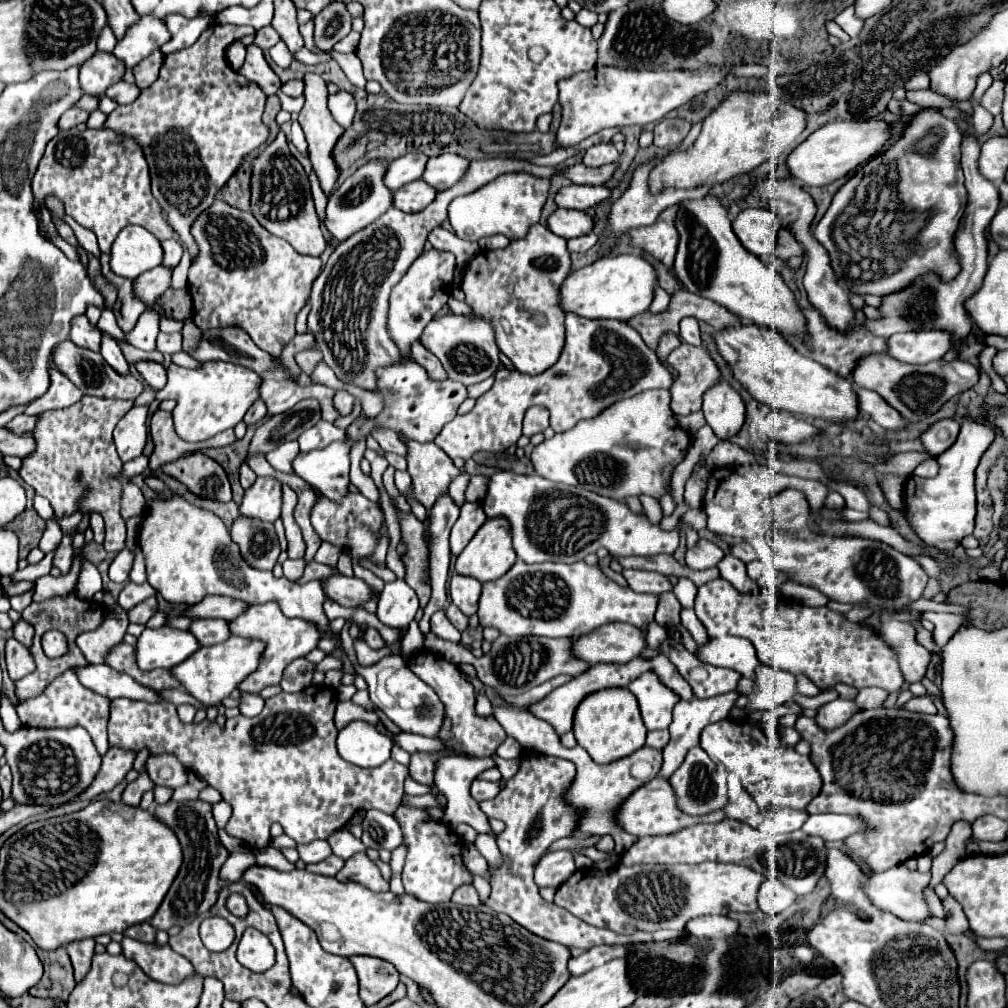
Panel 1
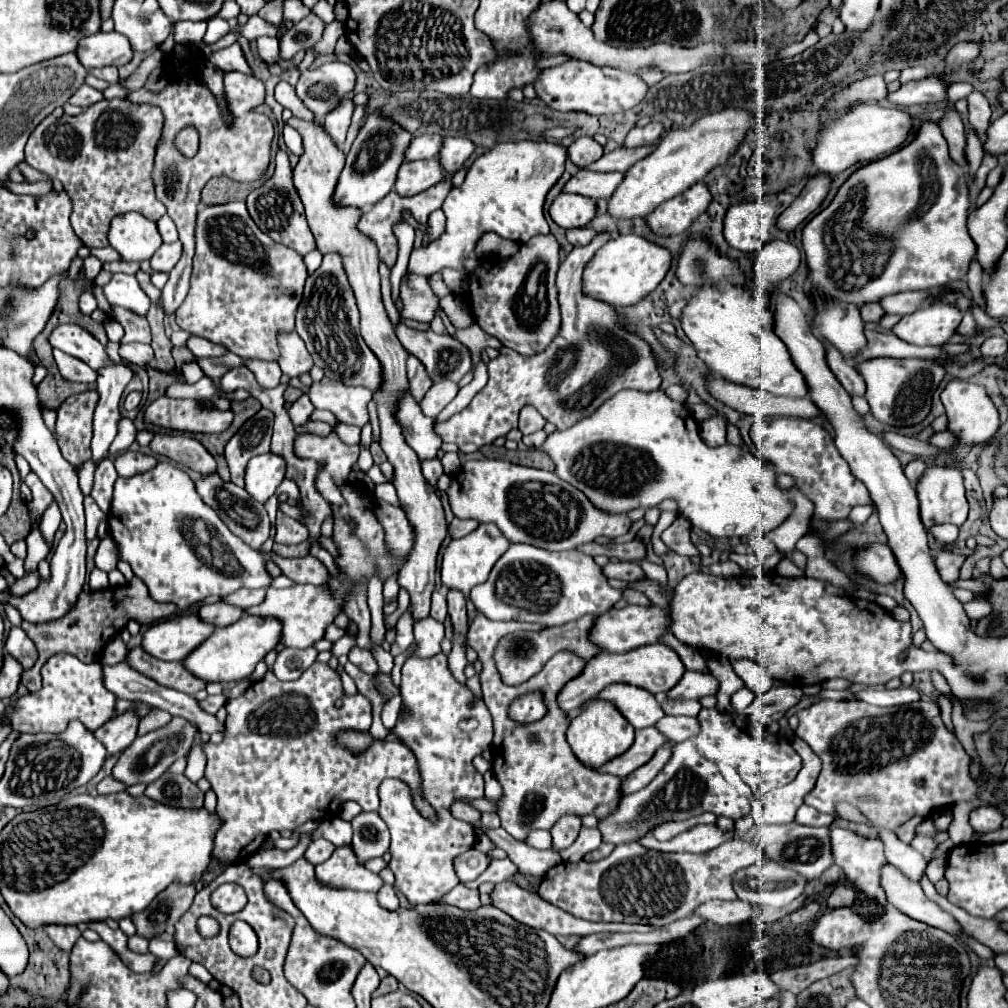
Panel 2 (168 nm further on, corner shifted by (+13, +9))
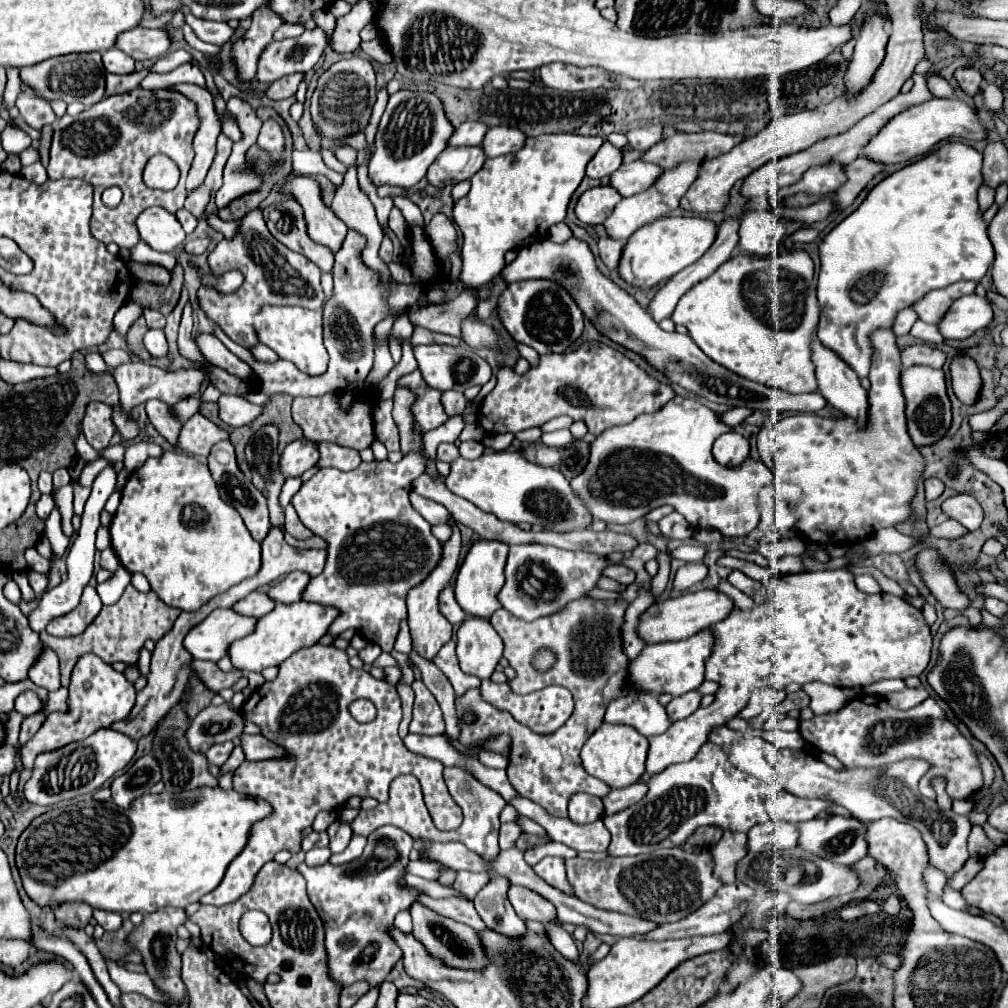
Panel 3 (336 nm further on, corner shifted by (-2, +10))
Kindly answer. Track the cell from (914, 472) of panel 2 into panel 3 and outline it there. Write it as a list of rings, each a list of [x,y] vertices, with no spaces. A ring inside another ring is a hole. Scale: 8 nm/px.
[[[926,478],[924,486],[926,486],[926,500],[936,500],[944,492],[944,484],[936,478]]]

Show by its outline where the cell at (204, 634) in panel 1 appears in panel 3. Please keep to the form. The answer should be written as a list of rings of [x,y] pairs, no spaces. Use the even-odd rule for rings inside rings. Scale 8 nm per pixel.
[[[256,590],[256,592],[248,594],[244,600],[240,600],[240,602],[234,606],[234,610],[236,610],[236,612],[240,612],[240,614],[244,614],[244,616],[262,618],[264,614],[272,612],[272,610],[274,610],[274,606],[276,606],[276,602],[274,602],[272,598],[268,598],[268,594],[266,594],[266,592]]]

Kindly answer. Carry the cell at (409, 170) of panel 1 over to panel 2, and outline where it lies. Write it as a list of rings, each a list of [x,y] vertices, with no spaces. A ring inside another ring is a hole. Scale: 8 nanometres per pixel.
[[[421,135],[415,137],[413,143],[409,143],[409,151],[405,151],[405,161],[419,161],[419,159],[431,159],[441,149],[441,137],[439,135]]]

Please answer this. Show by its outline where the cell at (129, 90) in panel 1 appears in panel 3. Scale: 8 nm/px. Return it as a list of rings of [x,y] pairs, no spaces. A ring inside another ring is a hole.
[[[110,48],[108,52],[104,52],[102,60],[104,60],[106,72],[112,72],[112,74],[130,74],[130,72],[134,72],[134,60],[118,48]]]

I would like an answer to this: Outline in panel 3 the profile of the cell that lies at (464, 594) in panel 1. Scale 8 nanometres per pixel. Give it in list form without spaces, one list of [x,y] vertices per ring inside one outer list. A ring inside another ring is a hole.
[[[464,620],[458,628],[456,654],[460,668],[478,678],[490,678],[502,658],[504,642],[488,620]]]

